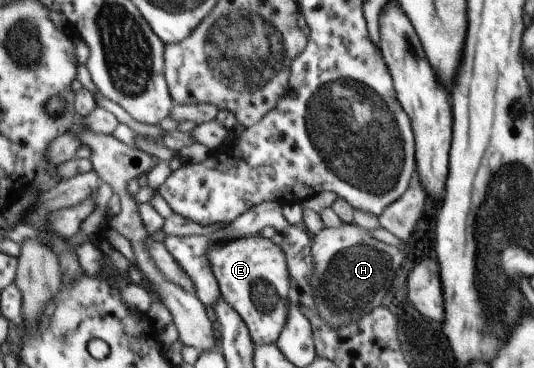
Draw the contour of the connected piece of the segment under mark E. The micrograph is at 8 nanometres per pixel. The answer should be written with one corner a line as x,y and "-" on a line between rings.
259,234
246,235
215,244
207,250
207,257
221,299
246,323
253,343
274,344
281,330
287,327
289,299
286,295
290,287
290,273
279,246

